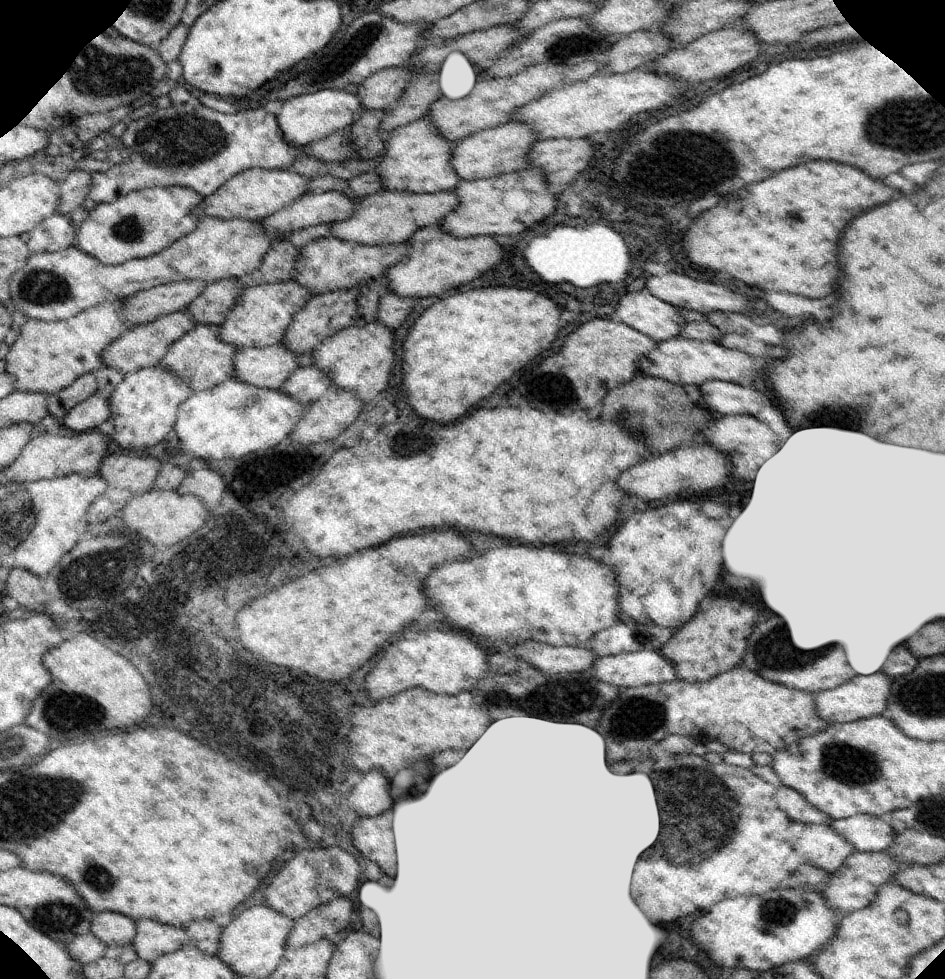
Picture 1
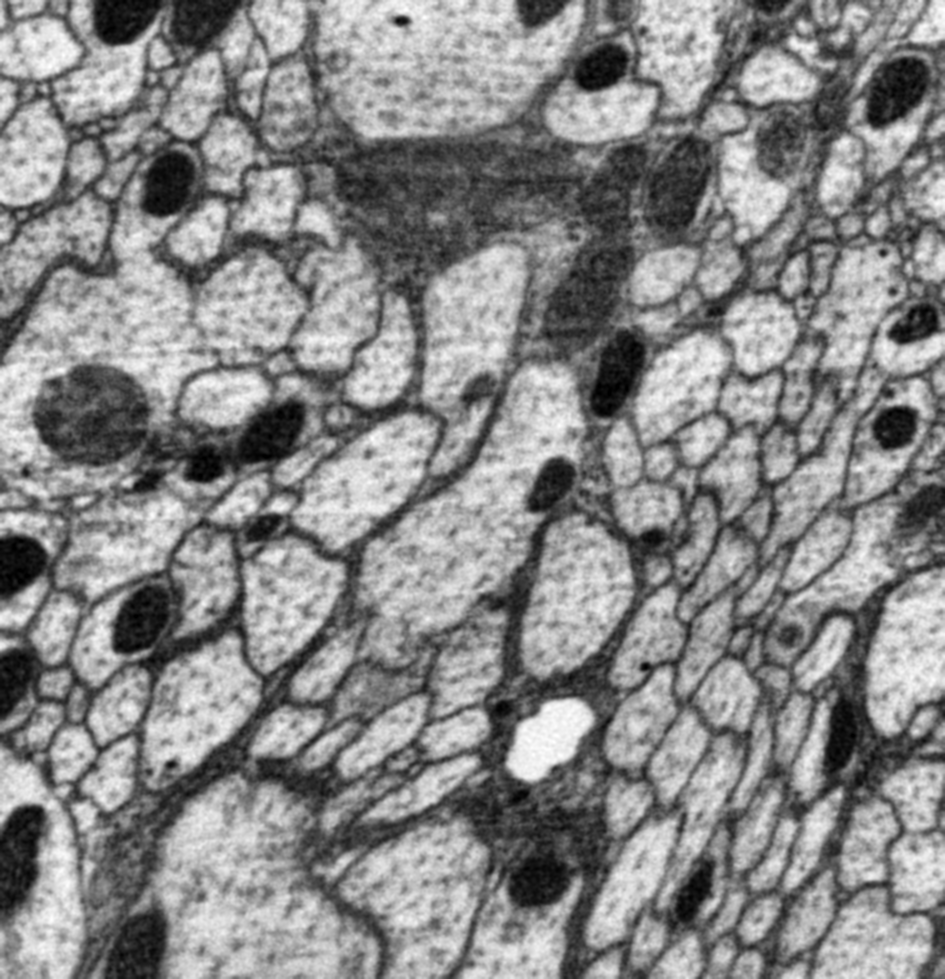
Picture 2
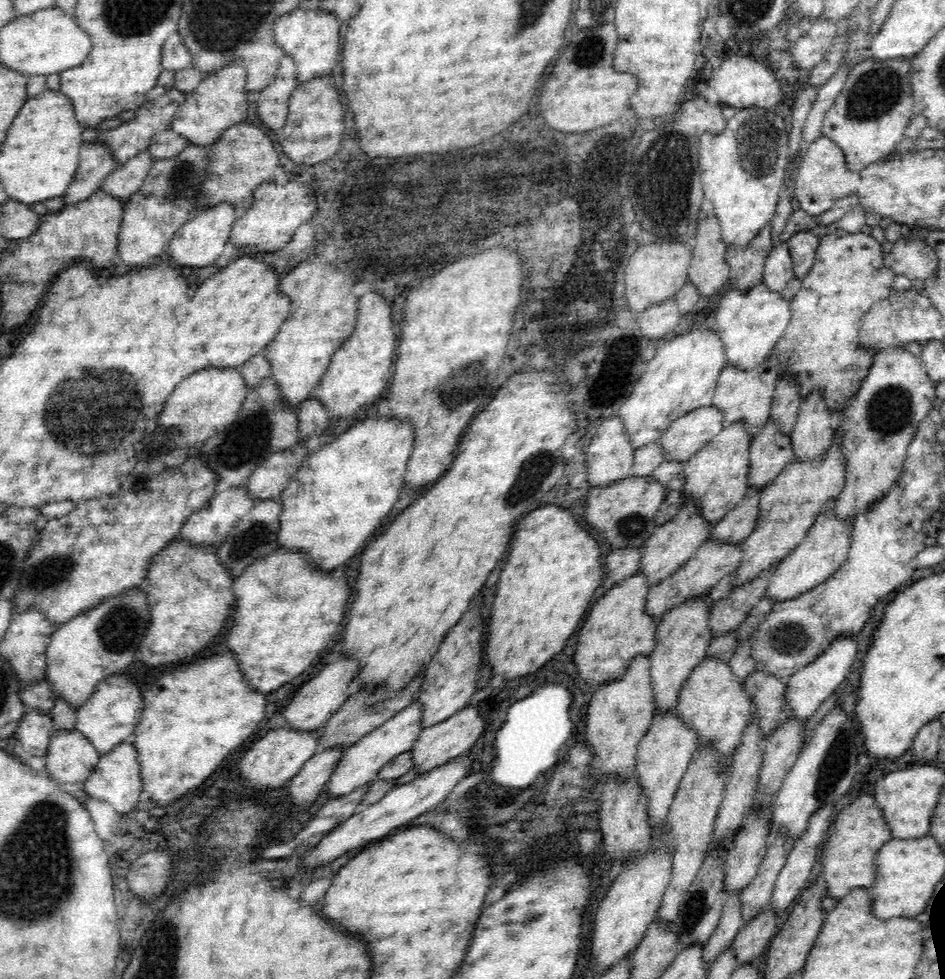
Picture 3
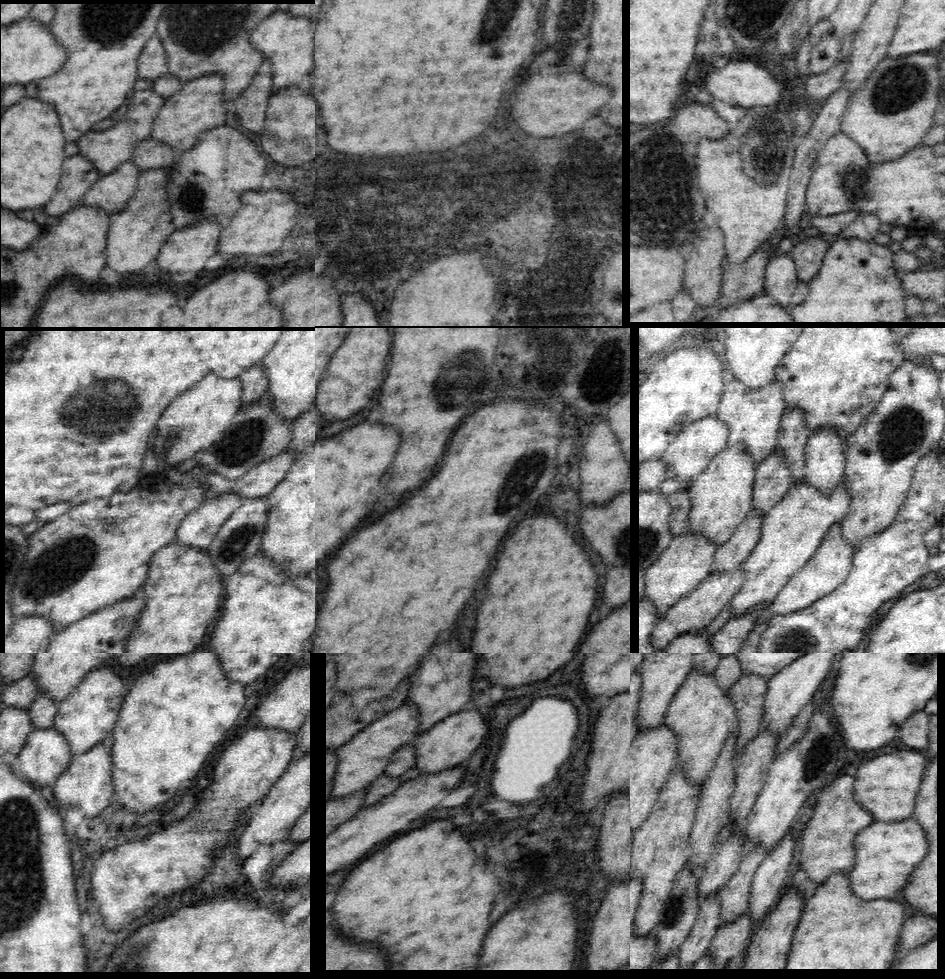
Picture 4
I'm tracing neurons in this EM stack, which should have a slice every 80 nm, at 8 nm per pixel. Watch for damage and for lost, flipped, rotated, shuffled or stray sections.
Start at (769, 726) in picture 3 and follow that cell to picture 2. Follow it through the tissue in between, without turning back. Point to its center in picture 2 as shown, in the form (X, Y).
(778, 682)

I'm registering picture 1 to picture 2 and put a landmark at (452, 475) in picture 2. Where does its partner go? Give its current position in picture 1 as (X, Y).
(479, 532)

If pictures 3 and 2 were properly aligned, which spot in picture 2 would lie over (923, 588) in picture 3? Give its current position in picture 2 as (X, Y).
(914, 582)

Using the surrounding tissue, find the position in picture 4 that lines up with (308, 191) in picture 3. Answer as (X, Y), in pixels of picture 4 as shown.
(298, 189)

